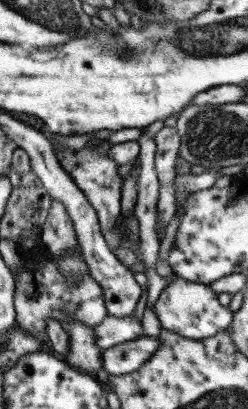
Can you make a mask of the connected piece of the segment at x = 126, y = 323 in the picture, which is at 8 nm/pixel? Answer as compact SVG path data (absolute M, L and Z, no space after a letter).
M107 316L94 327L94 344L102 351L143 336L142 322L135 316Z

